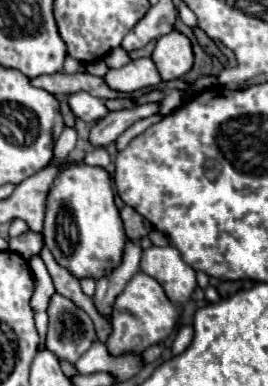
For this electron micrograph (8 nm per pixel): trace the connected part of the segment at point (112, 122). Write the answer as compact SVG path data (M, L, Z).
M160 102L154 104L142 104L142 106L134 106L128 110L118 110L118 112L110 112L108 116L104 116L102 120L96 122L96 126L92 126L90 130L90 142L96 146L108 146L110 142L114 142L126 128L130 128L134 122L148 118L152 114L158 114L160 110Z

